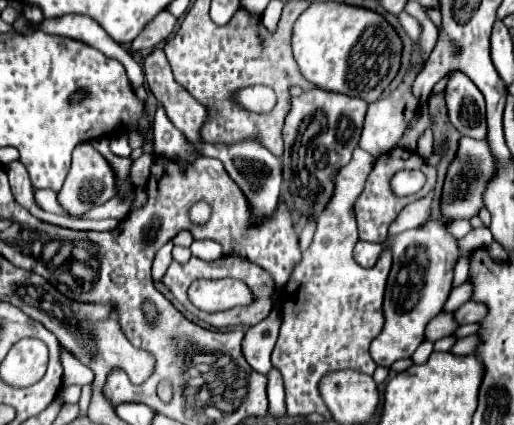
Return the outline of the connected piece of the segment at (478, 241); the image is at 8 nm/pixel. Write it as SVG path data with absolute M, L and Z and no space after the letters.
M474 228L468 236L464 236L460 242L460 250L466 252L466 250L474 250L474 248L482 248L482 246L488 246L492 242L492 234L488 228Z

